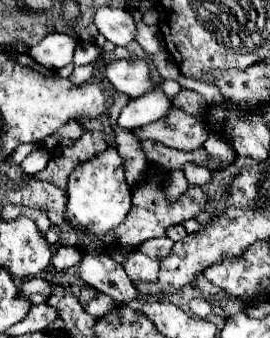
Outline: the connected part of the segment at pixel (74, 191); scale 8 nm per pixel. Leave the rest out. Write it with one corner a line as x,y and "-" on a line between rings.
108,146
106,152
94,156
94,160
86,160
78,170
70,174
68,180
68,220
76,226
84,226
90,234
106,234
110,228
116,228
124,222
130,210
130,188
124,176
124,164
116,150
116,146

